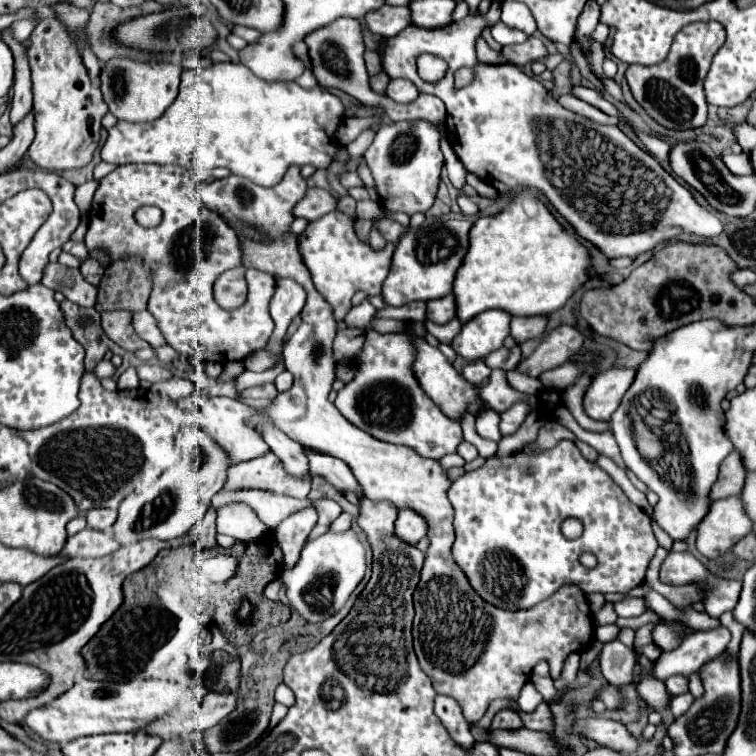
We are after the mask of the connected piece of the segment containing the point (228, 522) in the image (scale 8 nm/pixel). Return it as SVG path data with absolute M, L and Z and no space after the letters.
M234 503L234 505L226 505L218 509L218 533L222 535L248 543L260 537L266 529L268 527L244 503Z

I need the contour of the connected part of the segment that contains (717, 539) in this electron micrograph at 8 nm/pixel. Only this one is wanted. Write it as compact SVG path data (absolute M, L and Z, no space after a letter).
M740 497L714 501L710 513L698 525L698 551L708 559L718 559L720 555L726 555L736 541L748 535L752 525Z

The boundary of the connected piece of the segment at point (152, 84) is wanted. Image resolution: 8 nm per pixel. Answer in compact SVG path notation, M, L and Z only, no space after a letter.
M112 59L100 73L102 95L110 105L110 113L120 121L146 123L158 119L176 99L182 69L170 63L136 63L130 59Z

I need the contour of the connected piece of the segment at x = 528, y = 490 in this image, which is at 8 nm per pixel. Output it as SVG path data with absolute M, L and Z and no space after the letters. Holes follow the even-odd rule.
M560 441L554 449L534 455L528 455L526 451L506 457L492 455L480 469L456 479L448 491L448 499L456 511L456 541L452 545L454 559L470 579L476 593L484 601L502 609L532 607L538 601L548 599L566 583L578 585L586 595L628 593L644 583L648 563L658 549L650 519L624 495L606 471L596 463L586 461L572 441ZM566 517L582 521L584 535L580 539L568 541L560 533L560 525ZM582 551L590 551L598 557L598 565L594 569L580 565L578 557Z

